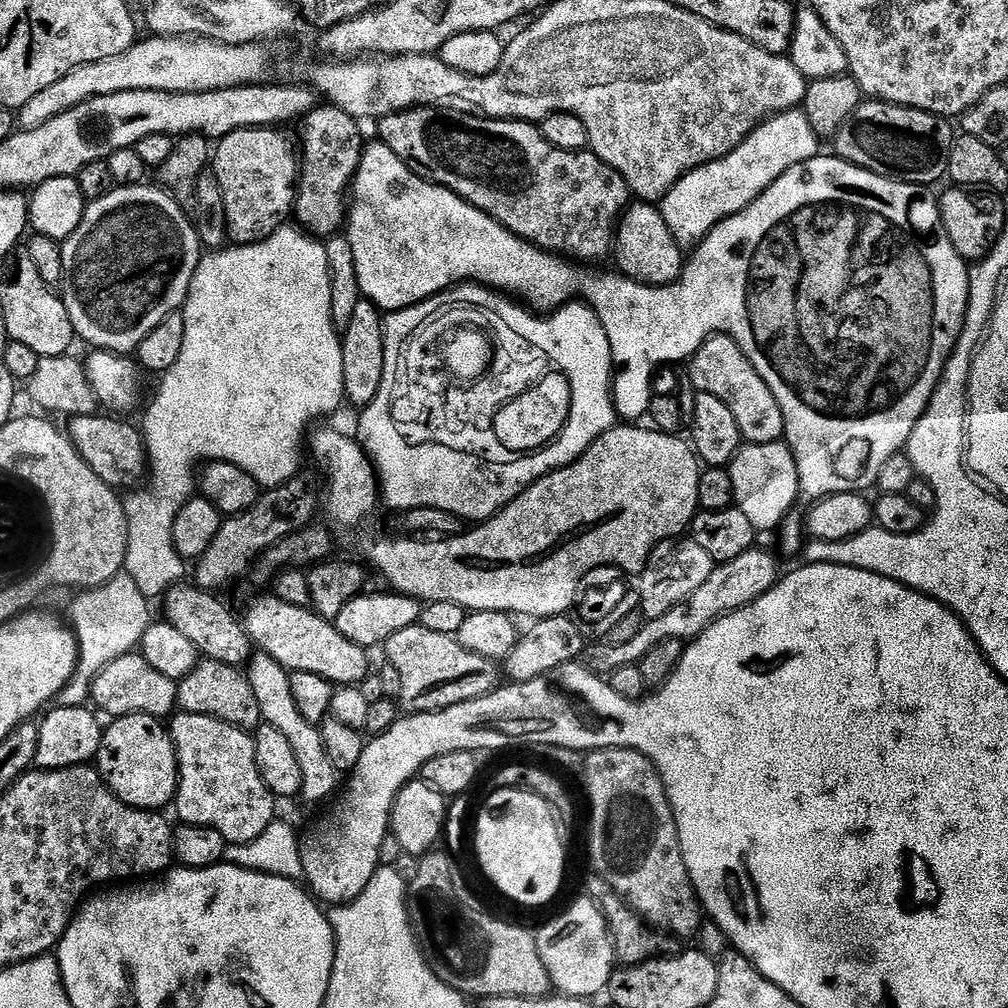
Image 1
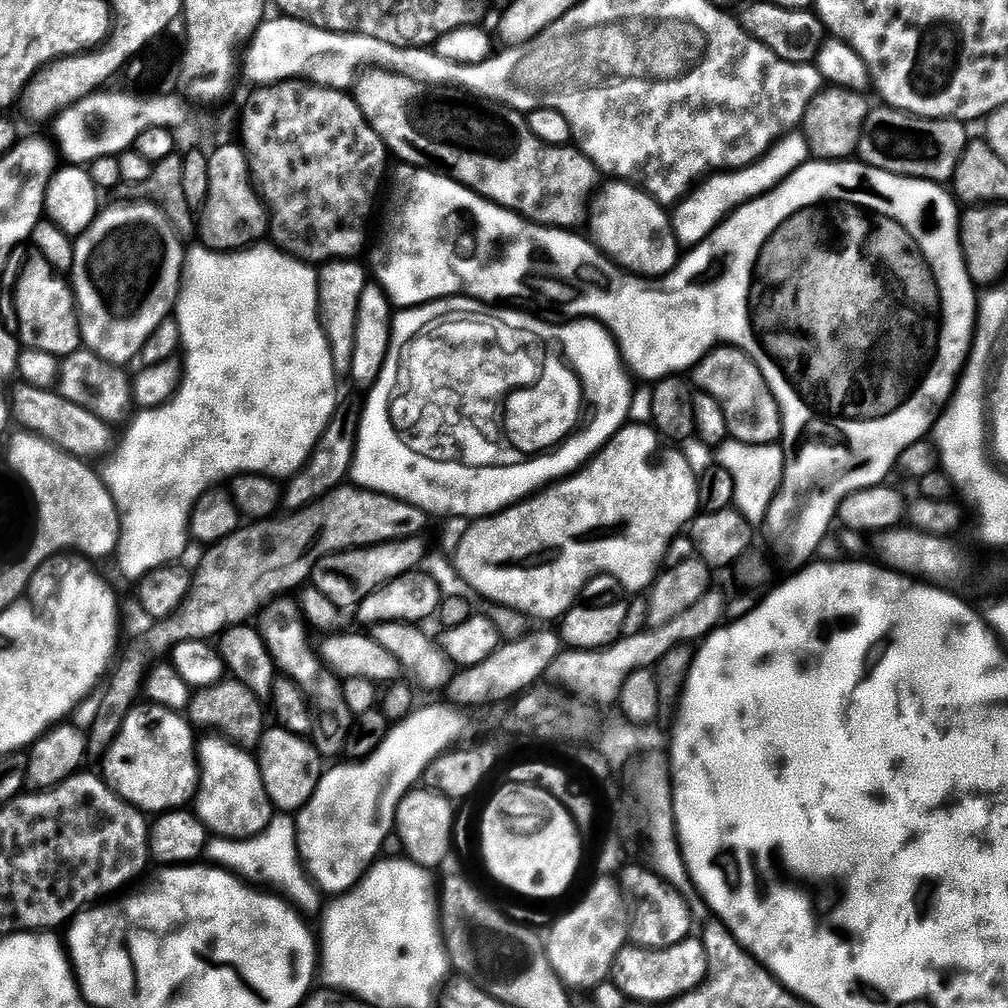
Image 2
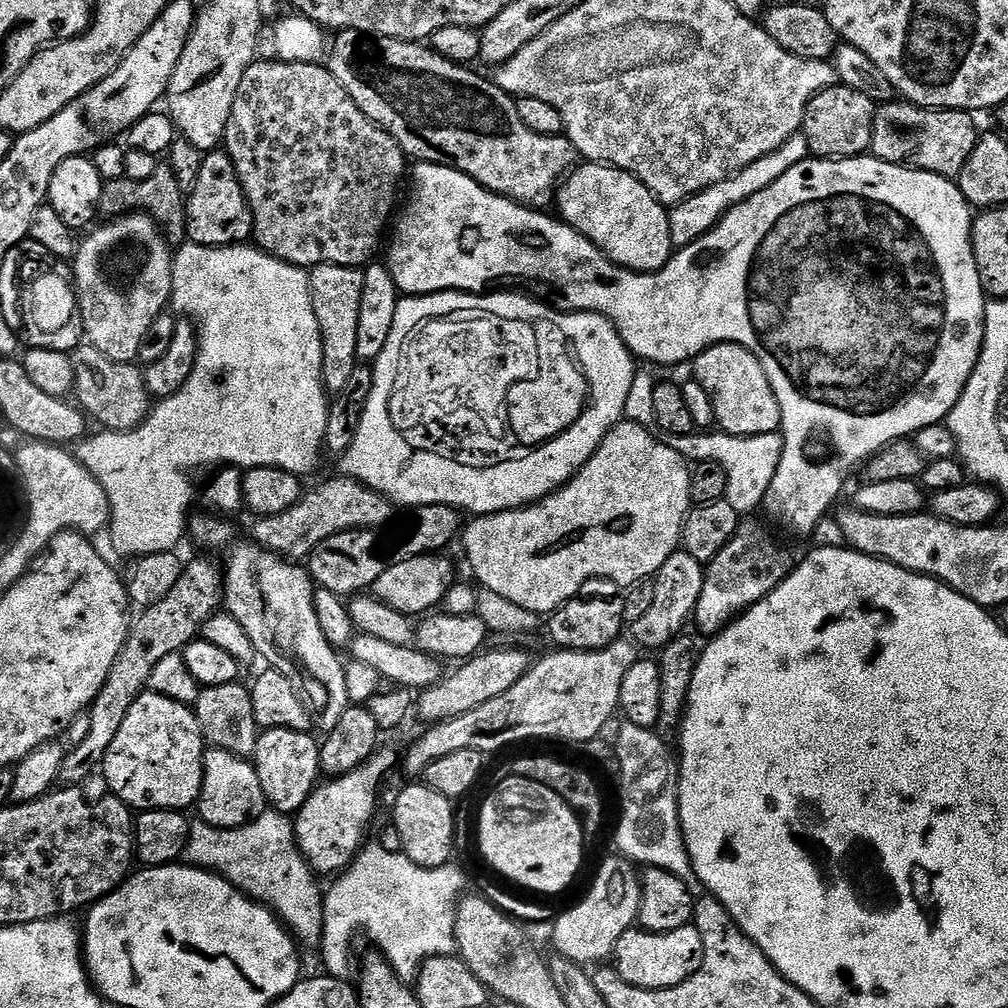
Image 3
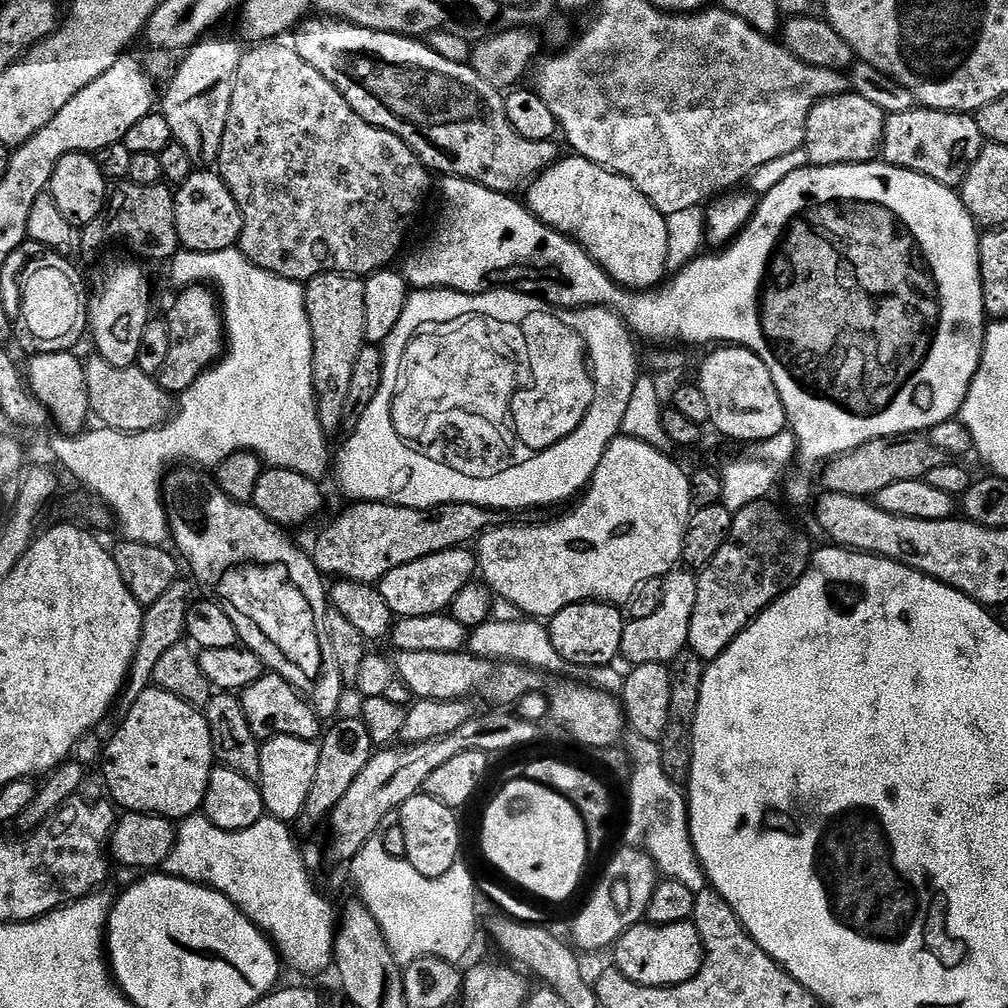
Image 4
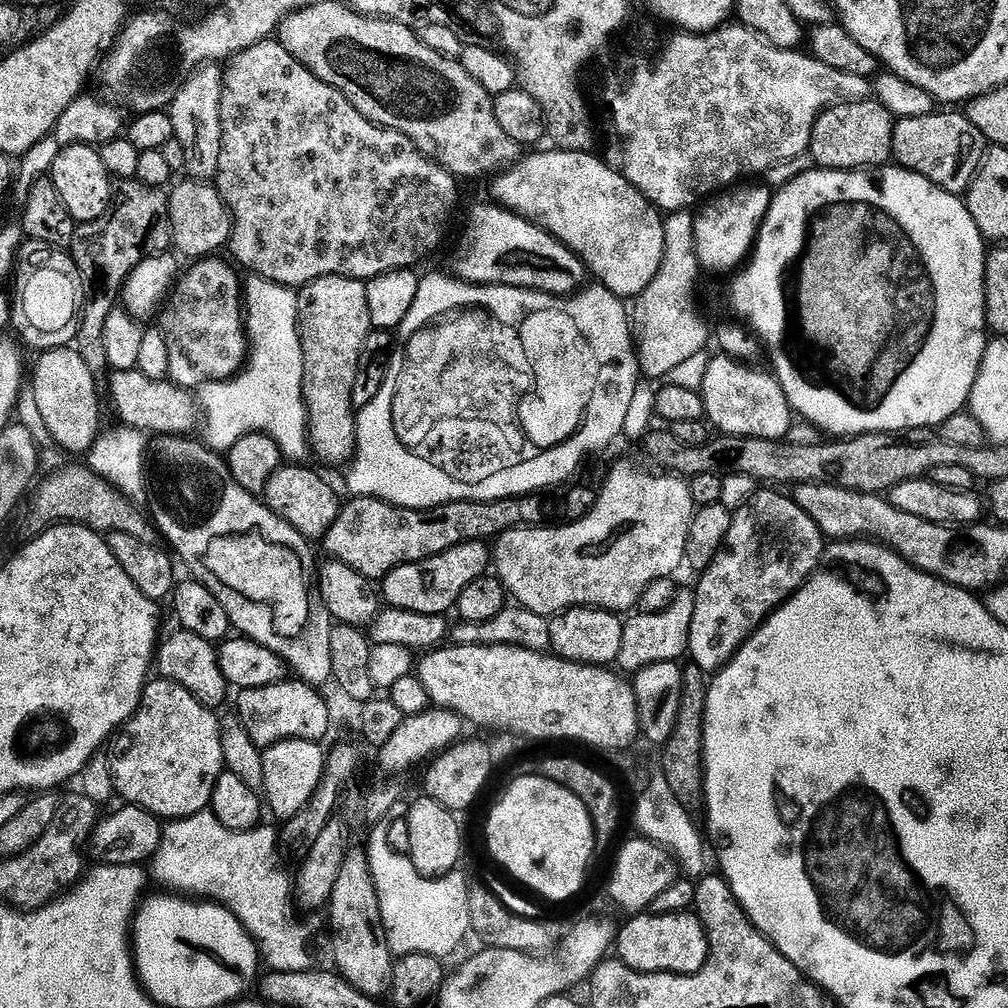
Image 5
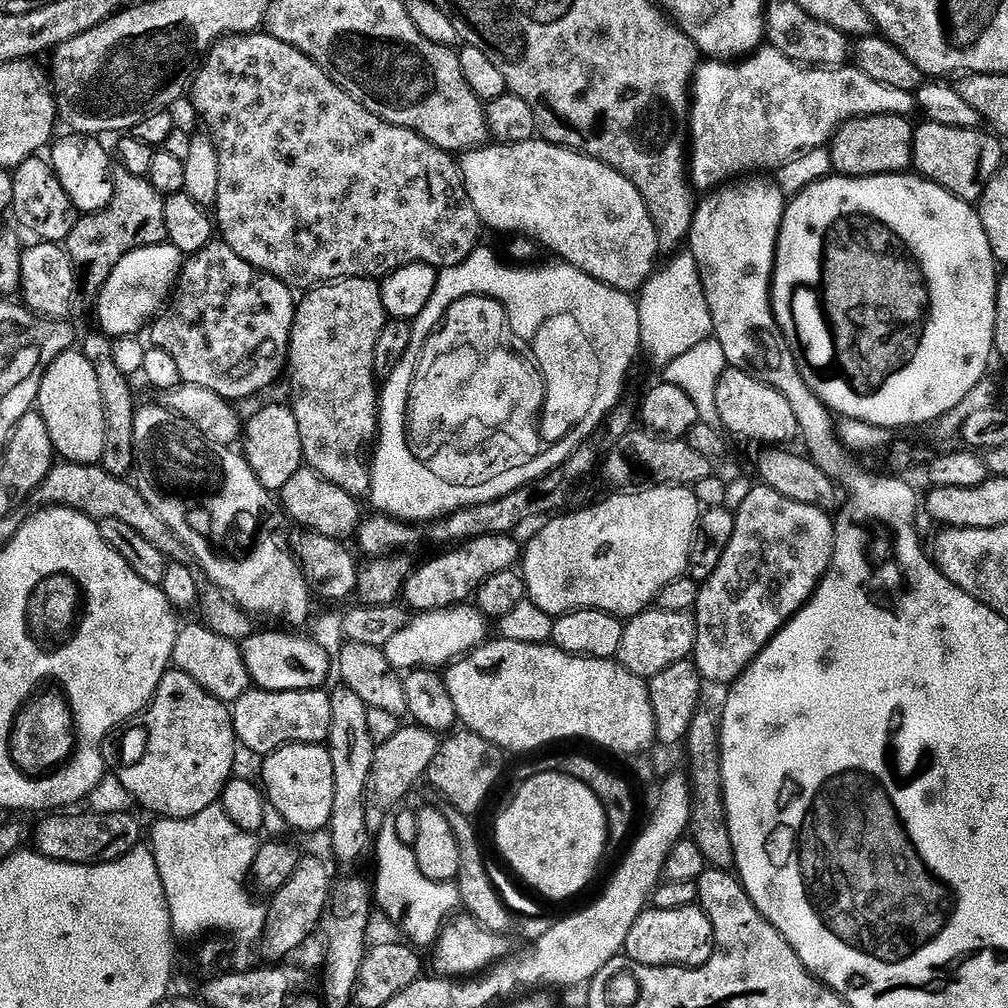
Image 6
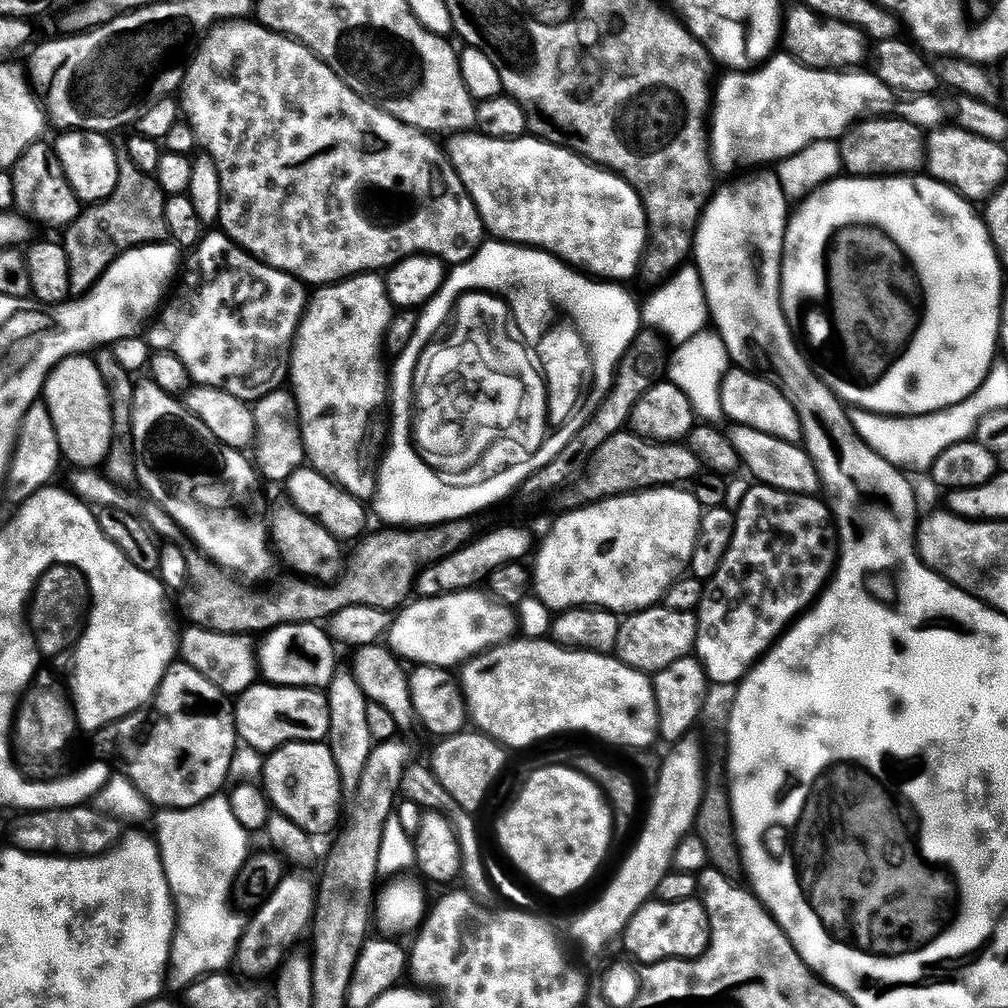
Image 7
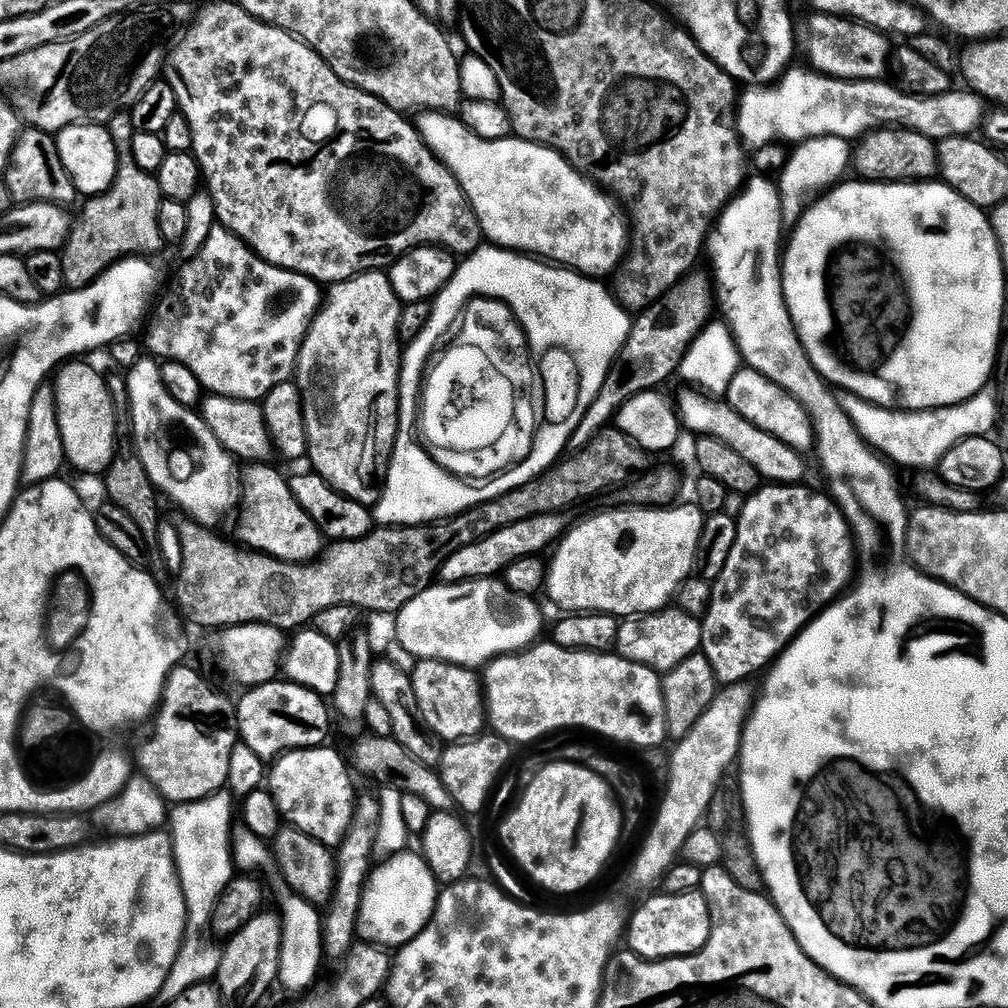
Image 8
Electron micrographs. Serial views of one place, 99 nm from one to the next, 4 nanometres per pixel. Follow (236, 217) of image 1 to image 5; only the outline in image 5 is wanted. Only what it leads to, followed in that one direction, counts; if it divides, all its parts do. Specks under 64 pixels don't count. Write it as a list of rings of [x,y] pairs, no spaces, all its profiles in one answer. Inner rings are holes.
[[[184,178],[180,185],[168,192],[168,213],[170,214],[170,230],[172,231],[172,248],[181,257],[189,256],[195,262],[217,255],[220,247],[227,245],[232,238],[232,214],[220,197],[215,183],[201,182]]]

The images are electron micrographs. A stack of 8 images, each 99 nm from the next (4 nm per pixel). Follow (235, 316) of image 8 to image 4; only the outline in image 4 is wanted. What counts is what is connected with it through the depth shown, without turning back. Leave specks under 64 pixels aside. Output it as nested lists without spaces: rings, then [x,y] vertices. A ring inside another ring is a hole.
[[[193,286],[183,289],[179,295],[172,309],[166,313],[170,330],[170,354],[166,354],[166,366],[162,366],[158,377],[160,385],[169,394],[185,392],[226,351],[224,314],[217,293],[208,286]]]

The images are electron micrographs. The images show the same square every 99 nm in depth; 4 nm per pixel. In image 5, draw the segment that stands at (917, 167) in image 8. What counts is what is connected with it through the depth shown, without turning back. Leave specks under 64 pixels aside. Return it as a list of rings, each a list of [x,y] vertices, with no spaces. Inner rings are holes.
[[[875,98],[853,100],[827,108],[816,120],[812,131],[810,160],[817,169],[879,170],[893,159],[894,132],[897,117]]]

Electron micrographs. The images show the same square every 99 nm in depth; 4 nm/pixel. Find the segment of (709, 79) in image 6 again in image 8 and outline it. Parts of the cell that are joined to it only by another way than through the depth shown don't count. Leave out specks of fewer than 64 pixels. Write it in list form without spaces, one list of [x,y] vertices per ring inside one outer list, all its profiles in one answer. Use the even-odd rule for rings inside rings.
[[[795,68],[785,71],[776,86],[777,94],[784,99],[777,112],[773,87],[752,86],[745,91],[748,92],[745,96],[743,93],[738,110],[738,131],[749,149],[766,147],[775,138],[776,128],[784,140],[837,136],[840,140],[855,141],[873,130],[899,126],[939,142],[949,140],[951,136],[971,137],[975,133],[972,131],[981,127],[986,116],[985,101],[971,90],[953,90],[941,96],[923,97],[907,91],[899,92],[888,82],[837,80],[835,76]]]

